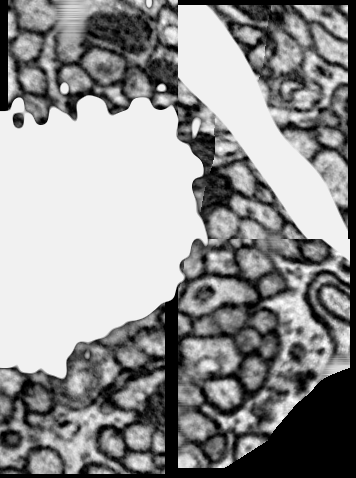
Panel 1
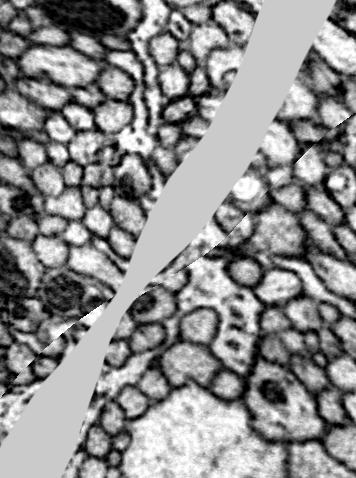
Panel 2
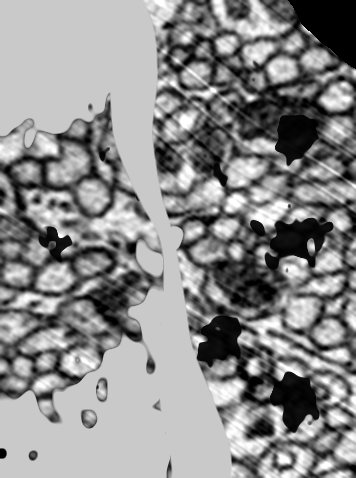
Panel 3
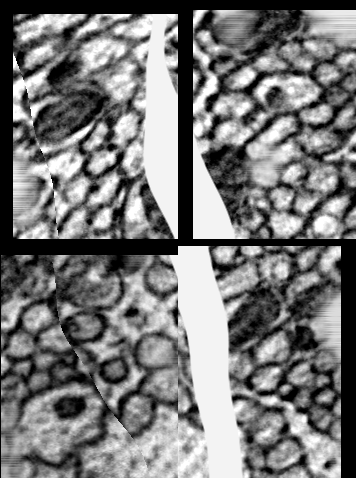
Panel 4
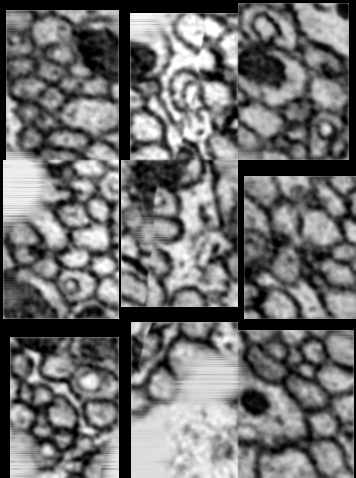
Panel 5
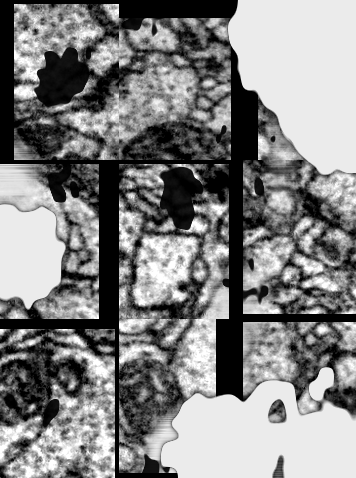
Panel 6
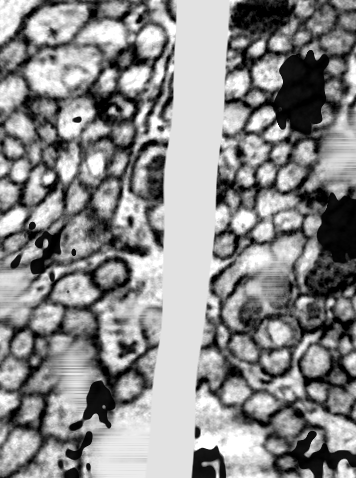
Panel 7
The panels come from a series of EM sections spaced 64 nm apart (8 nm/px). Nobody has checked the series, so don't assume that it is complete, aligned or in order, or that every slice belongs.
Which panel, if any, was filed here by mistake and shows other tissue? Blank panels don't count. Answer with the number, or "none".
6

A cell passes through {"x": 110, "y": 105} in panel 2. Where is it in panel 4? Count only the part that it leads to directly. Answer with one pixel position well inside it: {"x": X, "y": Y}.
{"x": 233, "y": 135}

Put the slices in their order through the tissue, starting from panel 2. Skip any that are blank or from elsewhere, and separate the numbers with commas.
2, 7, 3, 5, 1, 4

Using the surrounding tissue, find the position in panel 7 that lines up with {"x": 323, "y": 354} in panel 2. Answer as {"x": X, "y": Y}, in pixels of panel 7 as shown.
{"x": 34, "y": 353}

